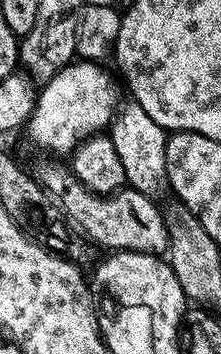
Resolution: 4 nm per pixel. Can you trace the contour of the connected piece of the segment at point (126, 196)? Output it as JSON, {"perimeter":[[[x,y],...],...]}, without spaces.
{"perimeter":[[[60,160],[41,161],[35,170],[35,178],[50,198],[61,204],[66,218],[94,245],[105,249],[125,249],[130,254],[152,253],[161,255],[168,250],[169,236],[167,223],[160,204],[152,197],[131,188],[123,188],[112,195],[93,193],[84,183],[77,180],[68,164],[60,165]]]}

